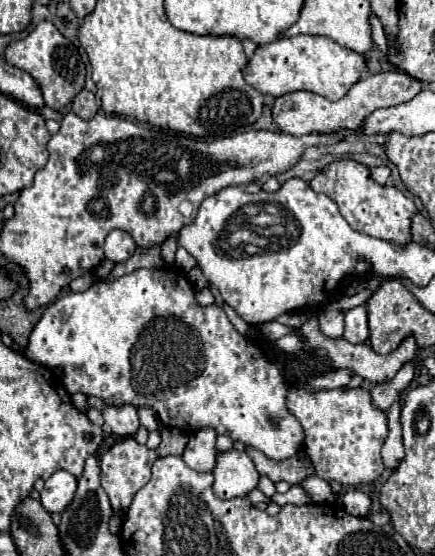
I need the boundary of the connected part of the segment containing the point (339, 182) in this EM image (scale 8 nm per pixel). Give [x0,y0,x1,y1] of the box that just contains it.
[311,160,417,246]

